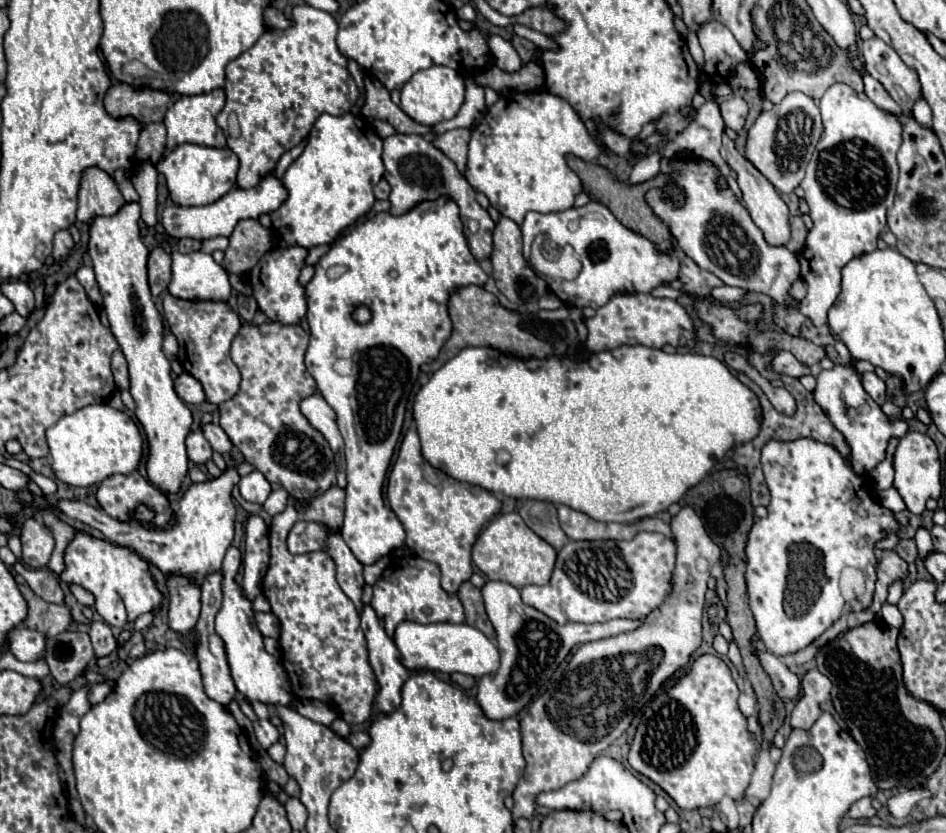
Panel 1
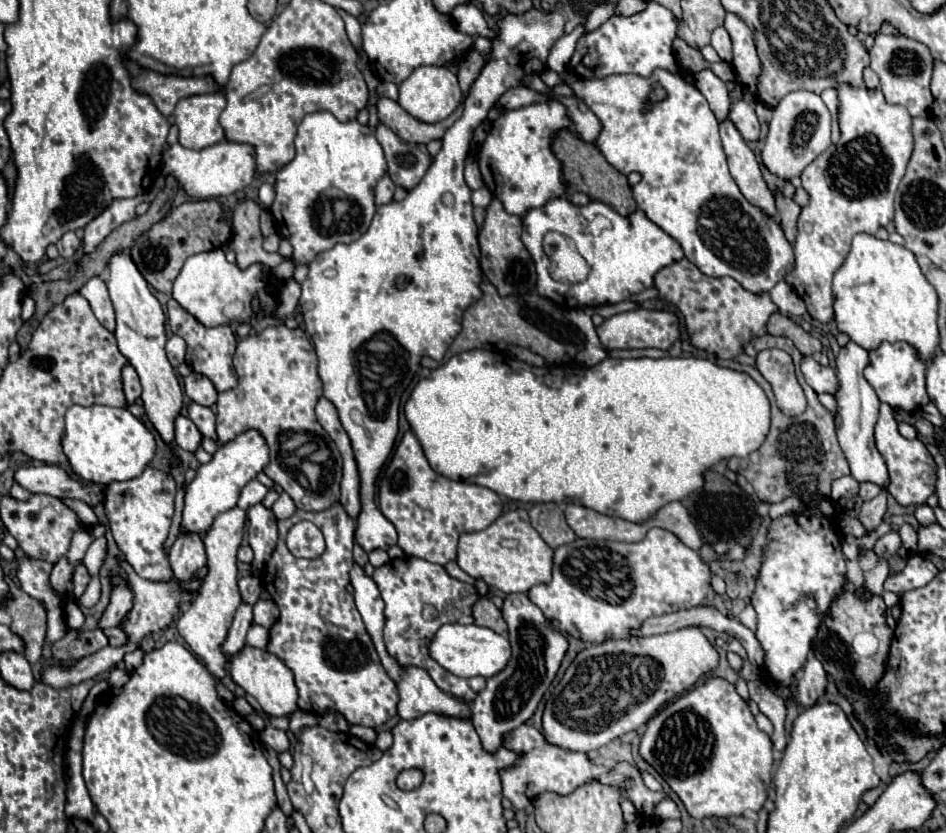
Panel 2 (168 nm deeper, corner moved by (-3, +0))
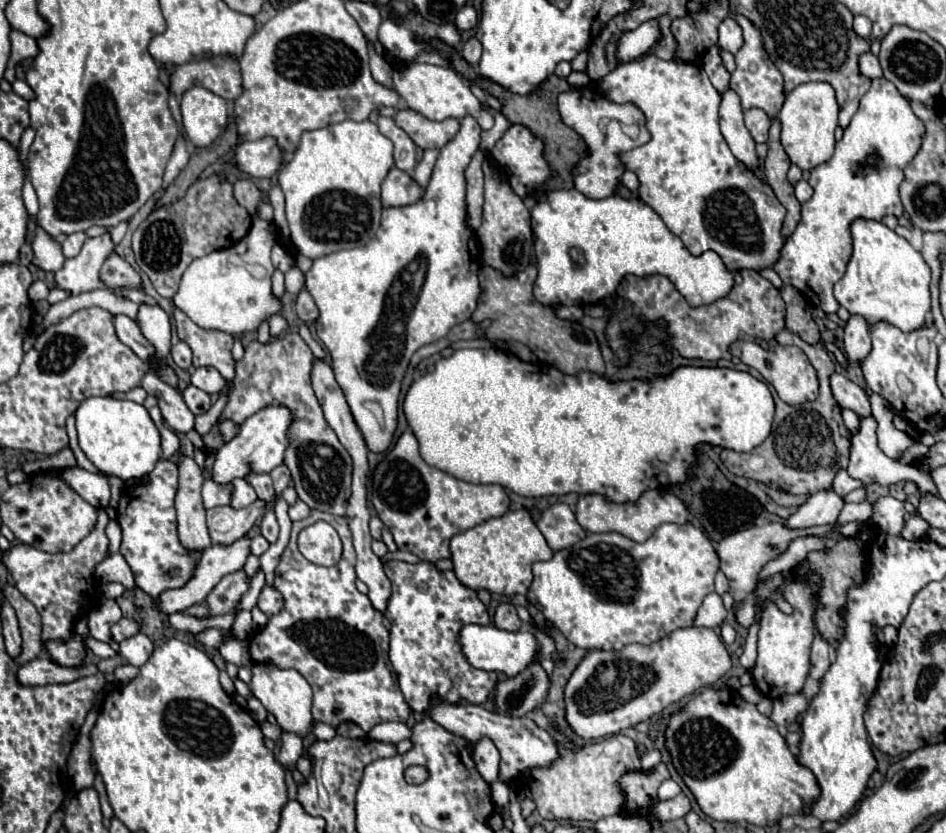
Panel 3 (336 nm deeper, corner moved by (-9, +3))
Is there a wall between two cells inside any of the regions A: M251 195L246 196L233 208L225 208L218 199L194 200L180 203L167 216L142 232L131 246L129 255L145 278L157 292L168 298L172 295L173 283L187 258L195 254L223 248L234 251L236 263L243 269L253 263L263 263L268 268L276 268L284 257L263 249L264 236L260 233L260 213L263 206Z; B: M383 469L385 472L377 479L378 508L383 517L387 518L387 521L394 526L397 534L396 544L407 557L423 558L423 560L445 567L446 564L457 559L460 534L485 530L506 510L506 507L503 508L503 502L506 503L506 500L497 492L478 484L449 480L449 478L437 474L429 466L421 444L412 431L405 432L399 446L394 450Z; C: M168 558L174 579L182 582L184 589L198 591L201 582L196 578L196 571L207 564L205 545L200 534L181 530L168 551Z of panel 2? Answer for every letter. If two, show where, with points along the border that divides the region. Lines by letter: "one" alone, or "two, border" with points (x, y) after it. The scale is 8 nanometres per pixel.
A: two, border (231, 210), (233, 233), (230, 240), (222, 247)
B: one
C: one

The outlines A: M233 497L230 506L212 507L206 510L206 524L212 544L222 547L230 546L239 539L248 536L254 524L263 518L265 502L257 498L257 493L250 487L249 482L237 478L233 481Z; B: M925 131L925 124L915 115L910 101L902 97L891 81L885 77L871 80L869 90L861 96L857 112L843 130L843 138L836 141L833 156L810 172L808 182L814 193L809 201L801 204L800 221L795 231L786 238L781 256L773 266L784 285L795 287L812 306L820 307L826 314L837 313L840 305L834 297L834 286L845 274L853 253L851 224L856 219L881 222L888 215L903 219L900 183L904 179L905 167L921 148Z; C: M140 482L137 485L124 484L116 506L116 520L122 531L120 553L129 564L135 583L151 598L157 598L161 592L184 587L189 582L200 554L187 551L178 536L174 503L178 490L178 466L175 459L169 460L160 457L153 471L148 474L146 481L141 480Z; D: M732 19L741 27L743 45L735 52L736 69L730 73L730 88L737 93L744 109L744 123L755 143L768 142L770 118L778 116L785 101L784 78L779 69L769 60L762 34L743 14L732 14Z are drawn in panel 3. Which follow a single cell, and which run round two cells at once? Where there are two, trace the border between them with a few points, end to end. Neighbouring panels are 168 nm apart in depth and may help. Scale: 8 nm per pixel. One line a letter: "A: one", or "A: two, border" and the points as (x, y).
A: two, border (258, 498), (251, 504), (240, 508), (229, 506)
B: one
C: one
D: two, border (744, 110), (757, 107), (770, 117)

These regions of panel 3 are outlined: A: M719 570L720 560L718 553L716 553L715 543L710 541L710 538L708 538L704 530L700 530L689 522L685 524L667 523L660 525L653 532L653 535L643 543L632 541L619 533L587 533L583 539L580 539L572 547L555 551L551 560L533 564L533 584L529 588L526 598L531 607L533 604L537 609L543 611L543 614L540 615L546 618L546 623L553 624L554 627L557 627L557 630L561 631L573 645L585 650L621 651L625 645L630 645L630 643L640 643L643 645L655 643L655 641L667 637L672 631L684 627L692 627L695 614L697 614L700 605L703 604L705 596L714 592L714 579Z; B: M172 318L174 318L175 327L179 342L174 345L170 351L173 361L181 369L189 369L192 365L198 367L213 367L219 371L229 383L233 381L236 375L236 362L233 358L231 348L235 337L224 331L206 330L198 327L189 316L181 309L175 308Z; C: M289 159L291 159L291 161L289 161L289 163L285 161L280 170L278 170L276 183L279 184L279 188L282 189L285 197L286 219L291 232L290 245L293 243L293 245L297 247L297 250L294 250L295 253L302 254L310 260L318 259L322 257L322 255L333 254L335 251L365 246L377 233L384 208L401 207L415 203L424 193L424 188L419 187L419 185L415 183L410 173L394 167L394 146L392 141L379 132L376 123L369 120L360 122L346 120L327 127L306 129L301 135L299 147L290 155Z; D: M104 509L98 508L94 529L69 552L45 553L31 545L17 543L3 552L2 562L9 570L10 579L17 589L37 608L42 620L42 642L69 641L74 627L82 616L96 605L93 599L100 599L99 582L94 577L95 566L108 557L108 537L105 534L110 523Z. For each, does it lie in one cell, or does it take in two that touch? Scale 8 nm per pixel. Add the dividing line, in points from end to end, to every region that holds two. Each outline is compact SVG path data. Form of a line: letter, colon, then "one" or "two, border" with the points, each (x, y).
A: one
B: two, border (179, 340), (182, 340), (190, 348), (192, 364)
C: two, border (393, 165), (379, 187), (379, 199), (383, 208)
D: one

